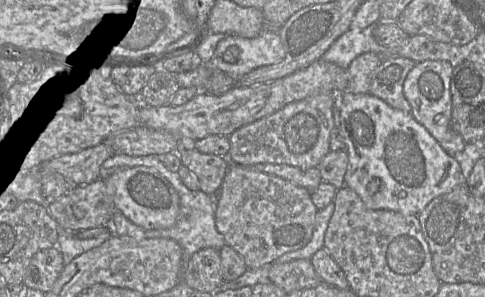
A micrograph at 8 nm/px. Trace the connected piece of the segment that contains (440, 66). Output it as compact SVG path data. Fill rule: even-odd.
M426 60L416 63L404 81L403 93L411 105L414 119L426 128L449 155L454 157L457 152L464 150L466 142L452 128L452 73L453 67L448 61Z

